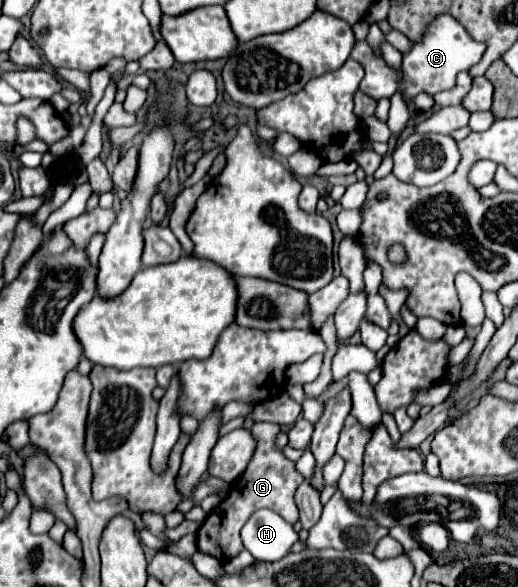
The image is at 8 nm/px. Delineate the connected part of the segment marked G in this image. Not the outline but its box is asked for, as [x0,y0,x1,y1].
[196,423,304,559]

